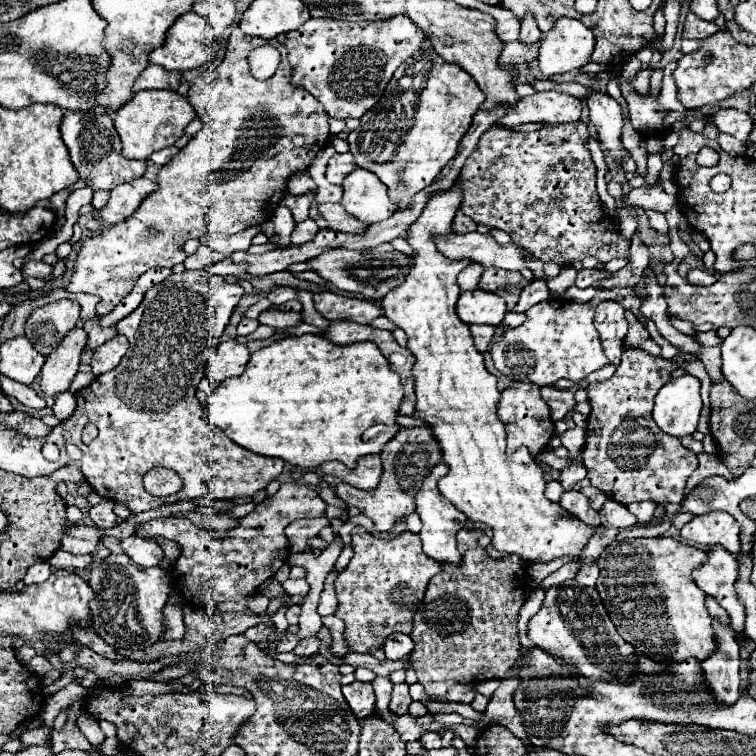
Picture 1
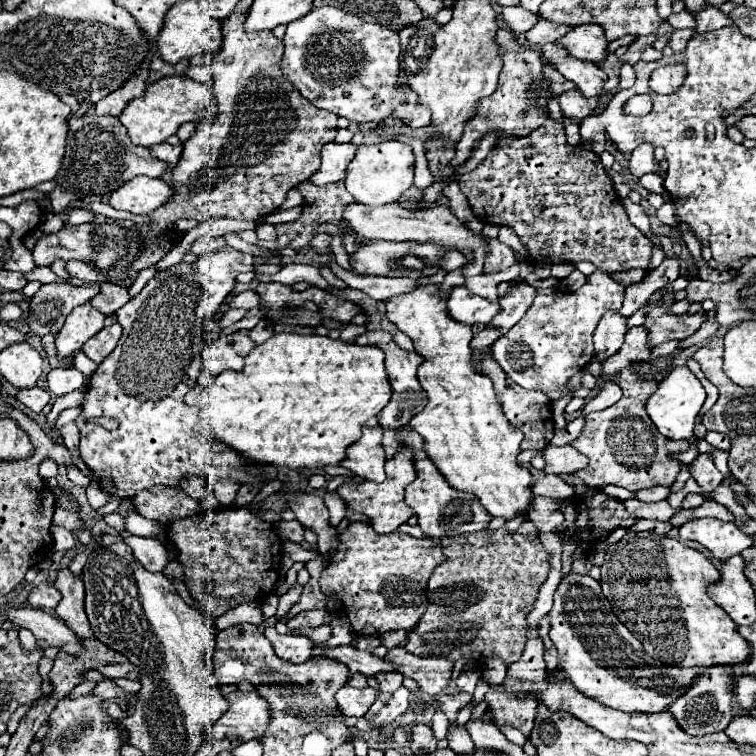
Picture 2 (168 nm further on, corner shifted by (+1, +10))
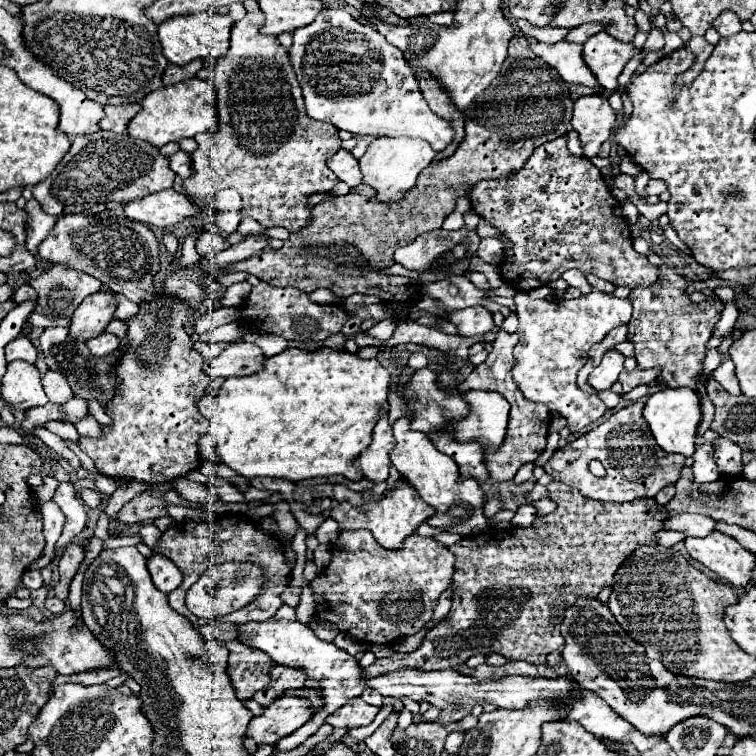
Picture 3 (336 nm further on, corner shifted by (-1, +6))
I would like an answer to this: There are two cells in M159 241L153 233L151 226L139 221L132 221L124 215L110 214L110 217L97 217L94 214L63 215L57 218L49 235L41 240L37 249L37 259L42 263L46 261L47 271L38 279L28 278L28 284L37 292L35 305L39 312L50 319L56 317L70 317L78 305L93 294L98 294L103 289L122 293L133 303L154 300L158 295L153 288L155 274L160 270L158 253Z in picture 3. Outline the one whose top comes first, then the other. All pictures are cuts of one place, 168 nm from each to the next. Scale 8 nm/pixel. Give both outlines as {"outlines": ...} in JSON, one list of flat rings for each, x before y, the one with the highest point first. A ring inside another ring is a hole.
{"outlines":[[[94,214,63,215,57,218,49,235,41,240,37,259,46,267,62,265,96,277,104,289,122,293,133,303,154,300,158,295,153,288,155,274,160,270,159,241,151,226,132,221,124,215,110,214,97,217]],[[52,265,38,279,28,278,28,284,37,292,35,305,39,312,50,319,70,317,78,305,93,294,104,289,96,277,62,265]]]}

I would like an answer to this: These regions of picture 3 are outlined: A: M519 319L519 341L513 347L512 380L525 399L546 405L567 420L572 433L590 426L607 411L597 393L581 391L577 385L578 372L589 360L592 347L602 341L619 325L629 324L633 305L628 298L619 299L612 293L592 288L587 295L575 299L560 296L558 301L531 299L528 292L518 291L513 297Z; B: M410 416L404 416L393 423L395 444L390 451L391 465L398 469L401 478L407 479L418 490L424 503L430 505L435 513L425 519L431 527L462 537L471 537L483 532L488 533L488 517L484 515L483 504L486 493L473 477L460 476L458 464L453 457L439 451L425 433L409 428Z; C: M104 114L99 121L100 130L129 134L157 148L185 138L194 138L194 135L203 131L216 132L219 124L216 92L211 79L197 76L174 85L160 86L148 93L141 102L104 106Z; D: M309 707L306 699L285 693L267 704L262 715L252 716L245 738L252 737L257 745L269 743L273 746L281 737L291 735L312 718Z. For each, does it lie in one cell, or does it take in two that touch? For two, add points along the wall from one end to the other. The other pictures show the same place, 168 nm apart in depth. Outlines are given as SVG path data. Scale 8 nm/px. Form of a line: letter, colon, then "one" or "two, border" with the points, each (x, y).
A: one
B: one
C: two, border (141, 102), (141, 107), (126, 125), (127, 133)
D: one

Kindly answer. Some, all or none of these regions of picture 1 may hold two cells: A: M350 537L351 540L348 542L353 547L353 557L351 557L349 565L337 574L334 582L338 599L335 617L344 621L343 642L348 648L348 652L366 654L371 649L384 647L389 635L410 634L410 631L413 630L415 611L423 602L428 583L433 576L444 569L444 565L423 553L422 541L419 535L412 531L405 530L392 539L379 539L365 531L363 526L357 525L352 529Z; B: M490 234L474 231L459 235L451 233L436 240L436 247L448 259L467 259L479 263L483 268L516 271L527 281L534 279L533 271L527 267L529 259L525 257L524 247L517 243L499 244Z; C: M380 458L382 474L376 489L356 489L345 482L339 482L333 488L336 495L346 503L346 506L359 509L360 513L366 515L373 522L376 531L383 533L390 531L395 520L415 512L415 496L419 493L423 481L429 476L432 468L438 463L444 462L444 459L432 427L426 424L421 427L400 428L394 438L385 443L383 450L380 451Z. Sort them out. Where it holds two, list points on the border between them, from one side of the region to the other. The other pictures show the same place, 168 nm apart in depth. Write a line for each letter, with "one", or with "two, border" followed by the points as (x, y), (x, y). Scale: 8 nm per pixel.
A: one
B: one
C: one

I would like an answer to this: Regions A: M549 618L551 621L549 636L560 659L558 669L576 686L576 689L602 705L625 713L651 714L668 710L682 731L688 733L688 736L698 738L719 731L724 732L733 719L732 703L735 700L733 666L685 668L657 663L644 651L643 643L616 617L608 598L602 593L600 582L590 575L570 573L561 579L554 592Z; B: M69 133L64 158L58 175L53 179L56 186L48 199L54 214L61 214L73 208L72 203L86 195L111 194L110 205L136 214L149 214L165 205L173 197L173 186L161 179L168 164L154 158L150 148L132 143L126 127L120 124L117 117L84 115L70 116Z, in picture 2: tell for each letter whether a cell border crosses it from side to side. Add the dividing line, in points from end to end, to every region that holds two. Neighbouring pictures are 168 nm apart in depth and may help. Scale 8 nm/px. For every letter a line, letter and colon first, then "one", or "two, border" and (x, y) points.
A: two, border (703, 668), (685, 692), (666, 709)
B: two, border (160, 178), (144, 175), (134, 176), (111, 194)

